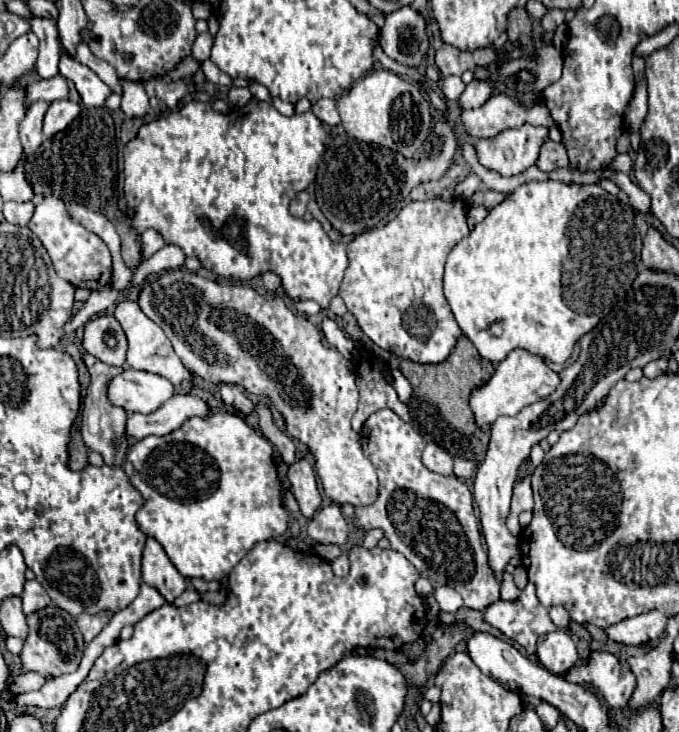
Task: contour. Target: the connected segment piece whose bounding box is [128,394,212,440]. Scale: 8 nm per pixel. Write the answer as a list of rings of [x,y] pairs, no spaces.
[[[174,394],[160,410],[140,416],[128,416],[128,436],[142,440],[146,436],[164,436],[178,430],[188,418],[210,418],[212,410],[196,394]]]

